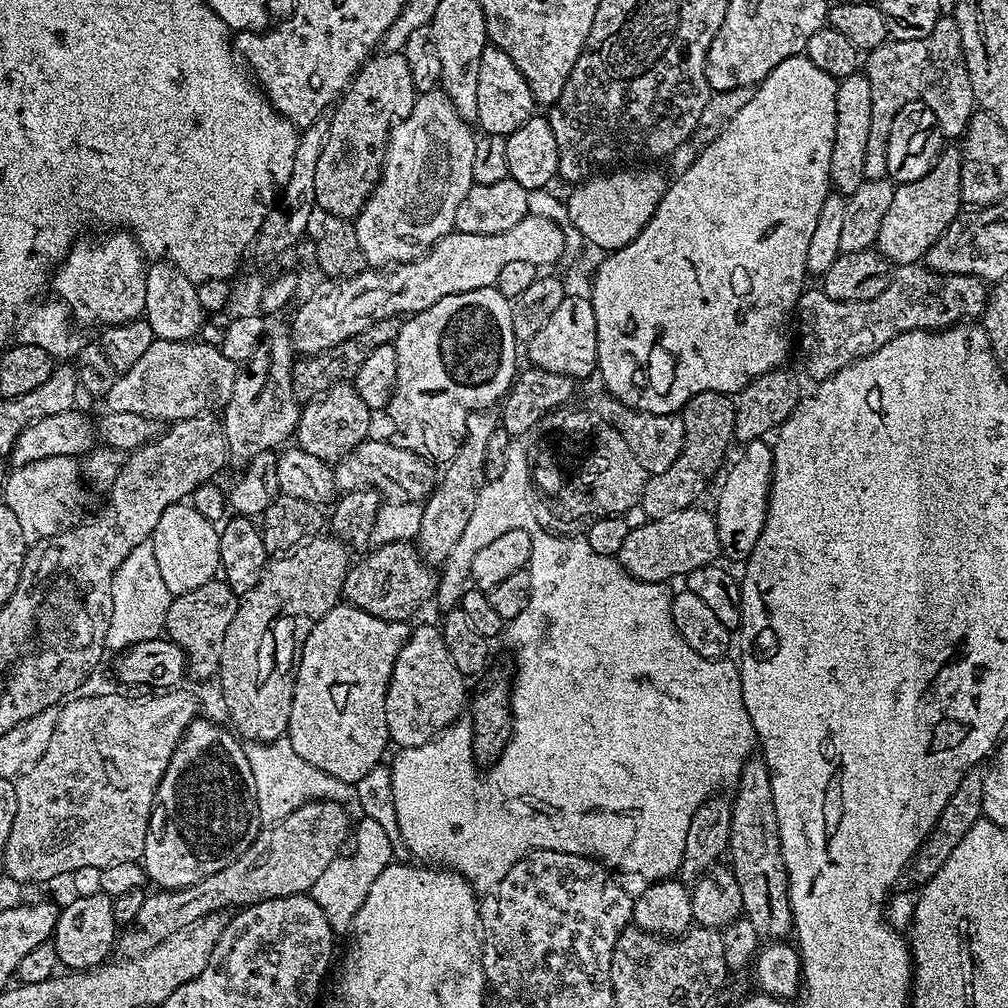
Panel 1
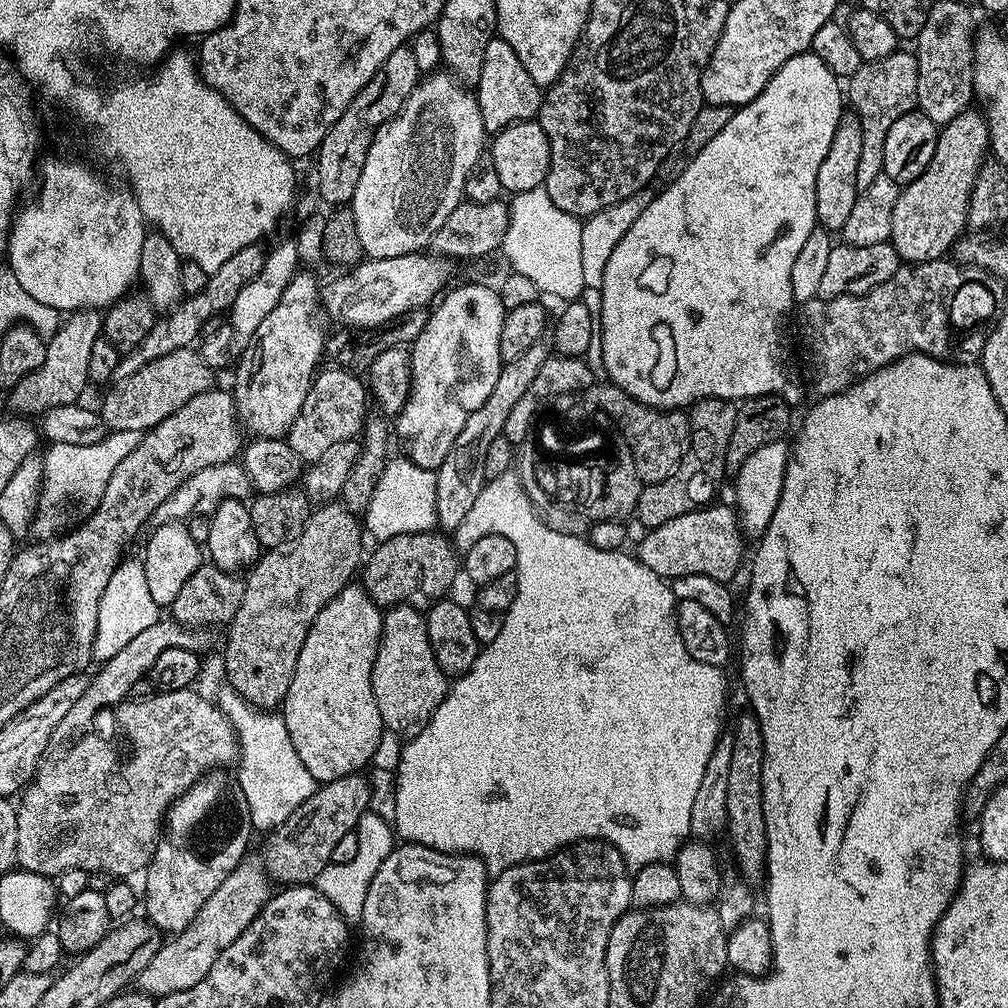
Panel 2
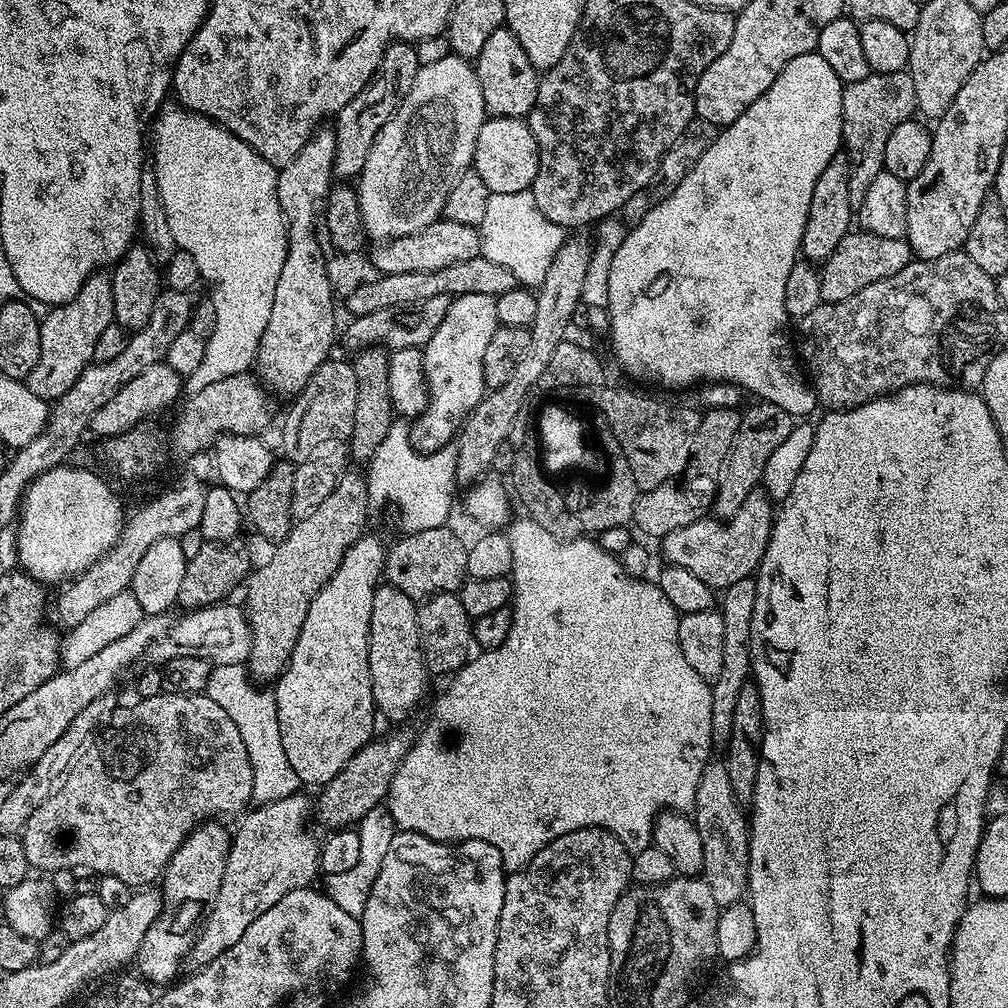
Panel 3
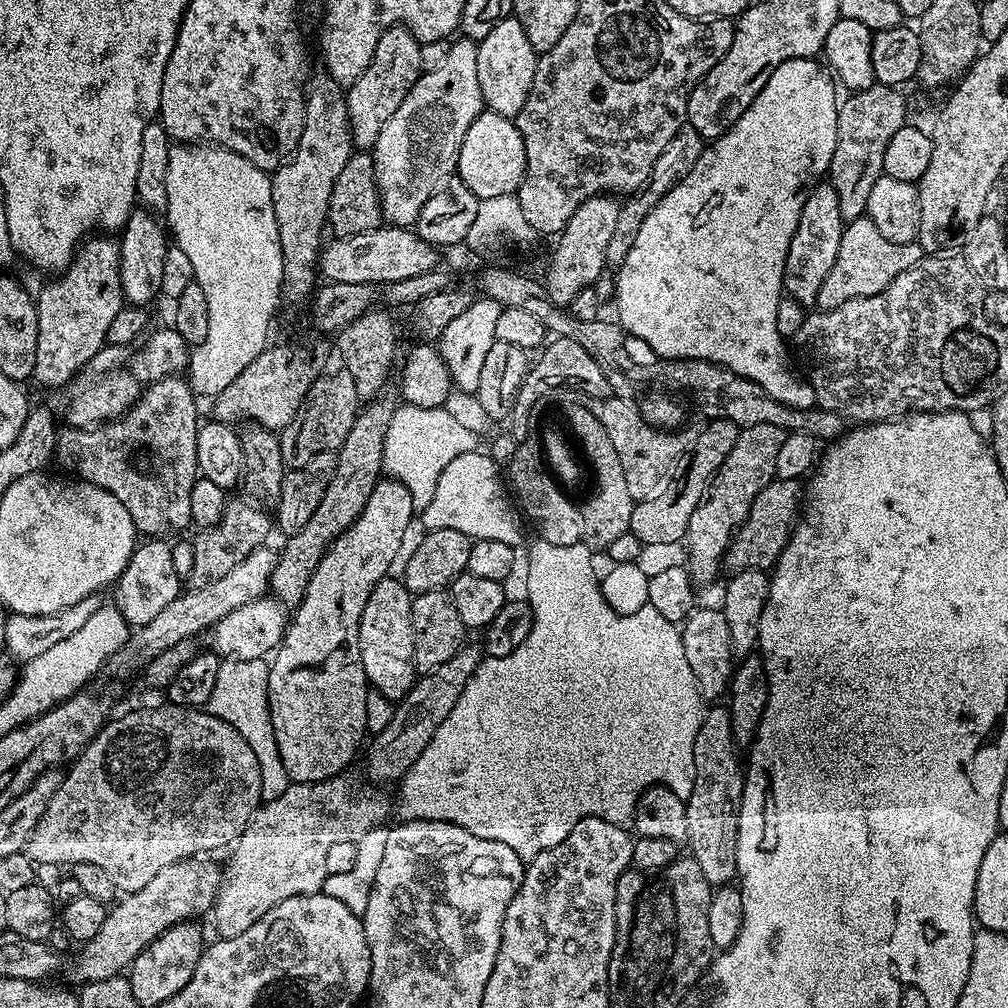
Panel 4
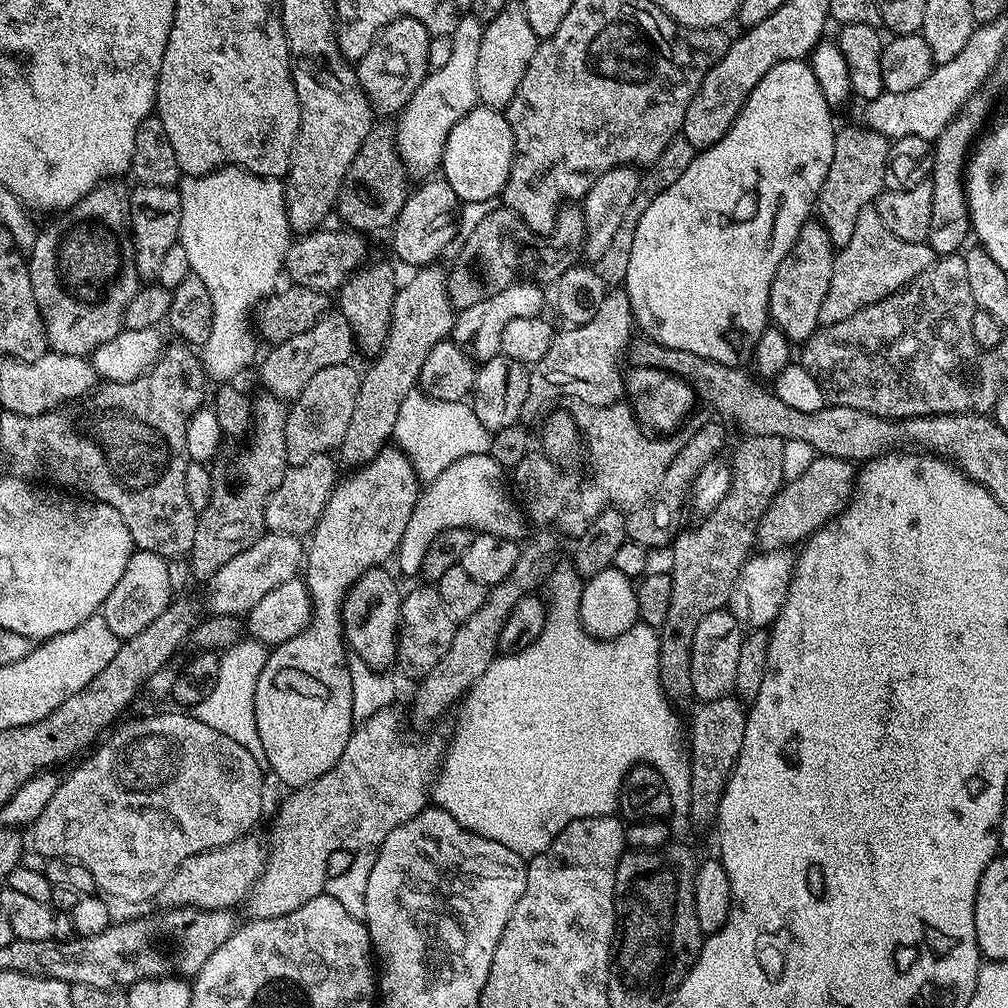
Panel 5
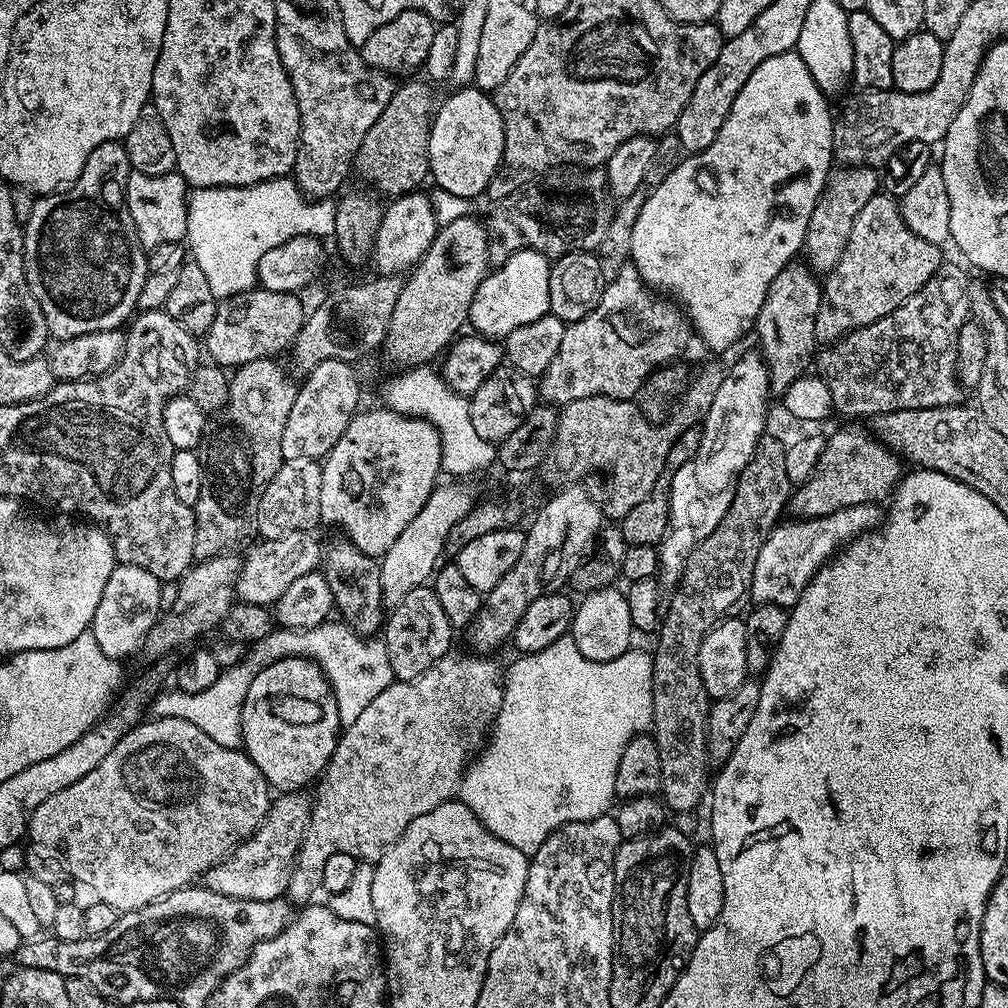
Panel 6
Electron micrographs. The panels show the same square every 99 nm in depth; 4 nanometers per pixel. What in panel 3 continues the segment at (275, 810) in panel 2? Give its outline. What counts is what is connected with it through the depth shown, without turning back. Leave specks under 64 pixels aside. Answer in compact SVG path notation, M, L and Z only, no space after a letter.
M231 664L213 667L206 694L216 705L222 706L238 726L238 734L242 734L242 742L246 746L246 754L250 754L250 766L254 770L254 790L252 799L257 805L269 804L287 796L297 795L302 785L298 774L294 774L294 766L286 758L286 750L282 750L282 730L278 730L278 706L276 697L267 687L261 686L248 675L244 664Z

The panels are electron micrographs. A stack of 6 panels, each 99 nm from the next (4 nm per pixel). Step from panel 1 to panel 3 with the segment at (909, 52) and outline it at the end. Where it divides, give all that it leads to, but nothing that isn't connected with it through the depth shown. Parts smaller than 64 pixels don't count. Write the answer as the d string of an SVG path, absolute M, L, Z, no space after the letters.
M907 70L895 72L894 74L882 74L872 72L862 82L844 85L842 94L842 141L843 155L848 158L848 173L850 174L850 206L858 210L862 206L862 198L866 198L866 190L870 190L870 182L878 178L878 174L884 171L884 159L886 158L886 138L894 134L894 126L913 119L917 111L916 95L914 94L914 82Z

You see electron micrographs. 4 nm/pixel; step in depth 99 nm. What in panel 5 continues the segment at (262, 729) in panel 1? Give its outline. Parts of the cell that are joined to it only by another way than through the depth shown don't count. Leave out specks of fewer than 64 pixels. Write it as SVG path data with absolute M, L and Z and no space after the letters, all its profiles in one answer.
M424 266L413 272L416 273L405 284L403 281L397 287L386 342L382 350L375 353L373 360L376 361L369 366L368 373L365 371L360 377L358 402L354 402L350 427L338 449L339 463L349 464L347 467L352 470L369 464L383 448L389 447L394 437L394 422L398 422L398 410L408 395L417 391L422 362L426 362L438 342L451 337L456 322L446 272L440 266Z

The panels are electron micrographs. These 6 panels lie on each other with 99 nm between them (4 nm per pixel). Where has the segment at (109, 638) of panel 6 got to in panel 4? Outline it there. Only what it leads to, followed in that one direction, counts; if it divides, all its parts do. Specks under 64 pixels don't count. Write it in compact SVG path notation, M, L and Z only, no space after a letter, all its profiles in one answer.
M148 538L137 543L128 565L114 584L115 607L127 618L129 625L139 626L158 618L162 609L170 606L170 602L174 602L174 598L182 591L180 572L176 569L176 556L168 543L164 538Z

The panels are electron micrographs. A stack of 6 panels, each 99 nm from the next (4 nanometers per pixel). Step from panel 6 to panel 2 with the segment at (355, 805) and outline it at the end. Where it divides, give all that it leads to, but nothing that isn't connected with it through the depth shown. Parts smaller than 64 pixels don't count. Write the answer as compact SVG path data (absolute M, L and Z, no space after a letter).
M245 855L239 866L230 873L226 882L206 898L202 910L186 926L186 930L175 933L171 938L165 939L160 945L158 954L150 958L150 966L142 970L138 977L138 988L153 998L169 996L178 990L190 990L206 974L210 974L210 966L218 959L218 954L254 922L254 918L266 906L266 902L273 895L274 888L268 879L268 873L259 855Z

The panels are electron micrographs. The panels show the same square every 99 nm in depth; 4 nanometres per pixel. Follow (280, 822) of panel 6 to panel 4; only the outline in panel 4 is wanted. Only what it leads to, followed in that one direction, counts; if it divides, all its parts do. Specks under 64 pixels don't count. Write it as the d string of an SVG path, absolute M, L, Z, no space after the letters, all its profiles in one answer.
M199 856L170 863L165 869L158 870L141 890L121 897L109 909L106 922L102 922L102 930L98 930L96 937L83 941L81 948L84 949L72 964L72 976L77 980L77 985L121 975L131 967L141 950L166 929L206 911L209 913L215 905L222 870L208 860L211 859Z

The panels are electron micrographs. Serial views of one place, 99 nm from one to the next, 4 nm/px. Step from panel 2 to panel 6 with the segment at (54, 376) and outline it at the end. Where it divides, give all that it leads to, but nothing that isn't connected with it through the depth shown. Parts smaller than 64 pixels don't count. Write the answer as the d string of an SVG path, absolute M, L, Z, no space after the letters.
M108 140L102 146L98 146L98 150L94 150L90 154L82 174L78 177L75 184L59 194L44 194L36 198L33 202L30 218L22 224L24 230L26 282L30 286L30 294L34 294L38 306L42 306L42 314L46 318L49 337L55 338L57 341L78 338L80 335L94 334L96 331L120 328L127 325L130 317L137 311L138 294L142 294L142 286L150 273L148 270L148 252L140 244L140 239L136 233L134 222L130 218L130 210L126 202L126 186L132 172L132 163L128 157L127 148L124 147L123 143Z

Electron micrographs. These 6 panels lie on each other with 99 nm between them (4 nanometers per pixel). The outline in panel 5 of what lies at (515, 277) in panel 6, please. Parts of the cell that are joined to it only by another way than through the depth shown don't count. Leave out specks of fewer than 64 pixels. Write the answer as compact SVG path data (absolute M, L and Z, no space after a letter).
M536 282L524 283L511 284L506 286L506 290L498 290L498 294L482 302L474 302L474 306L459 309L456 322L452 326L451 339L455 340L456 345L473 360L483 362L501 355L502 330L506 330L506 325L514 318L539 316L545 311L543 309L545 289Z

